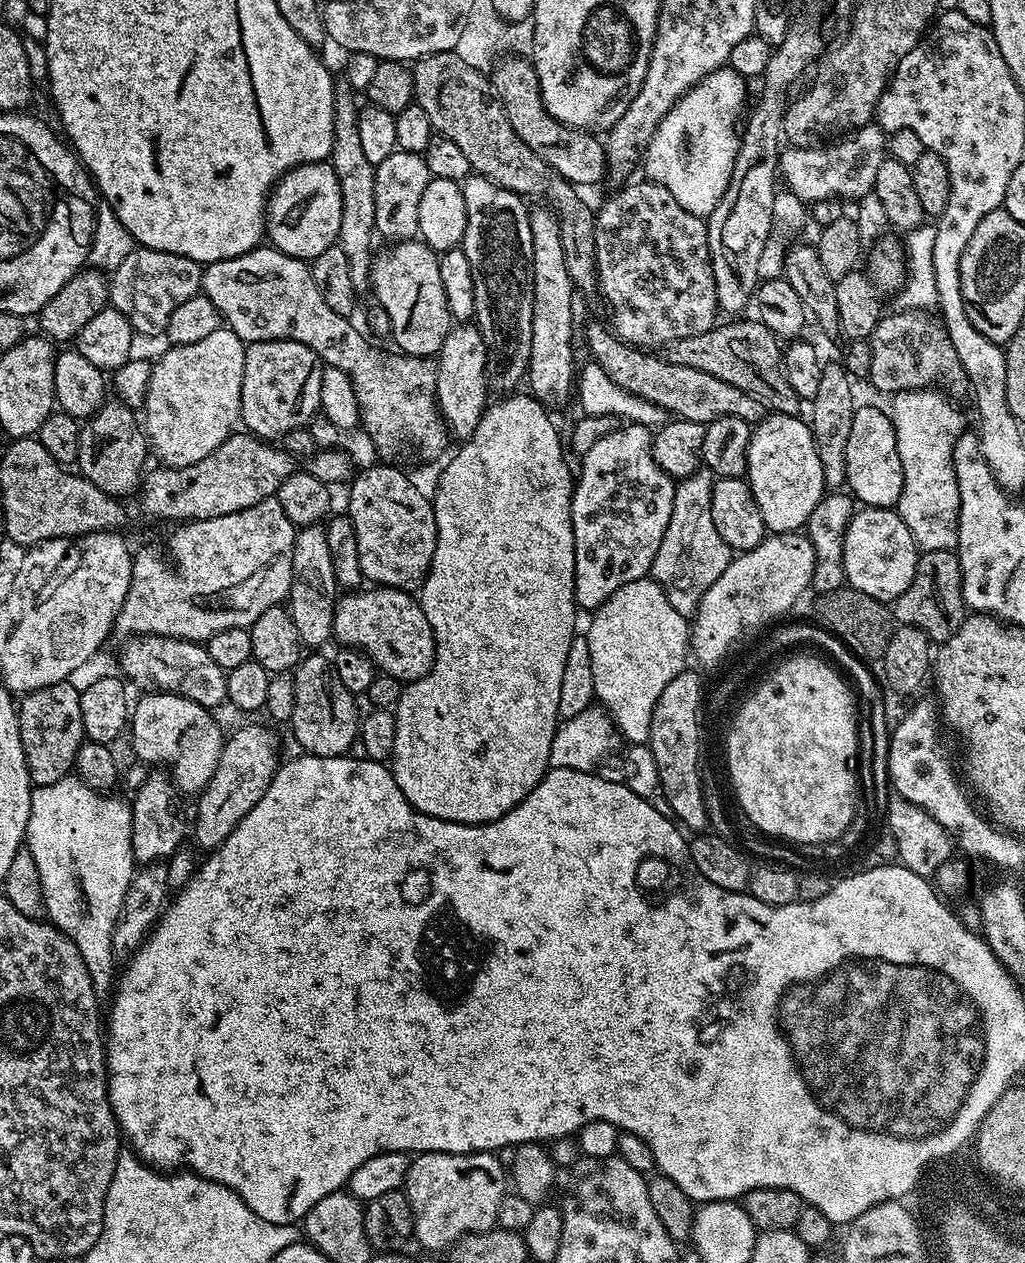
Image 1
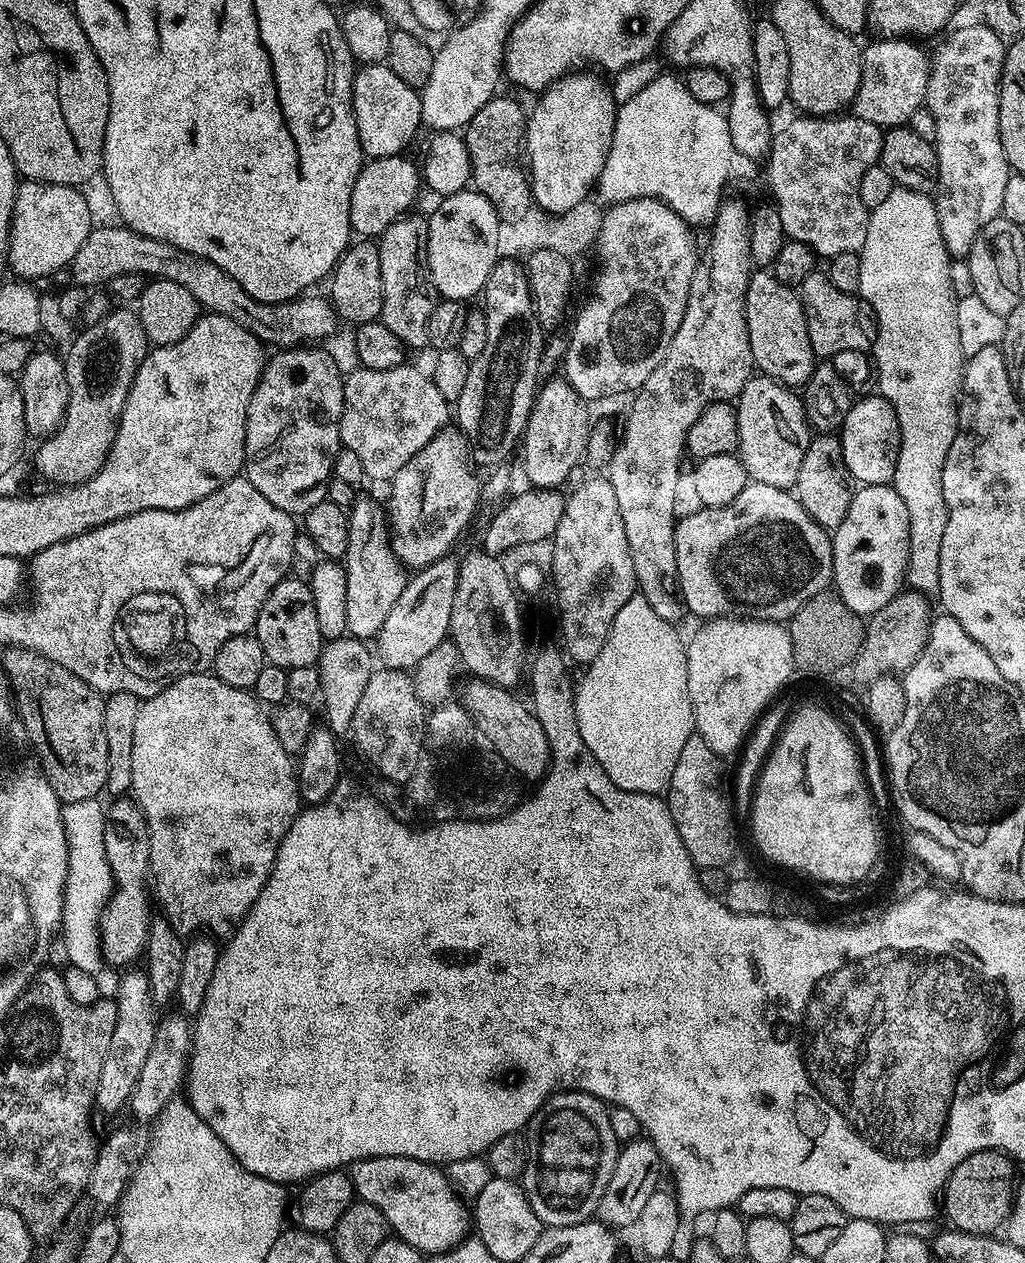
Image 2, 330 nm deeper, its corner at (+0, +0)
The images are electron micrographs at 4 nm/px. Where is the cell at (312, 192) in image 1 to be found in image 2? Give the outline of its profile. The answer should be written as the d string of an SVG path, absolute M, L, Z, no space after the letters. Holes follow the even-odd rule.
M401 154L398 156L391 156L390 158L378 158L377 160L369 159L361 168L358 178L354 182L354 190L350 190L350 222L352 223L352 231L360 238L378 238L382 233L391 226L394 221L401 220L404 216L409 215L413 211L414 205L417 203L418 197L422 191L422 172L412 160L407 160L407 155Z

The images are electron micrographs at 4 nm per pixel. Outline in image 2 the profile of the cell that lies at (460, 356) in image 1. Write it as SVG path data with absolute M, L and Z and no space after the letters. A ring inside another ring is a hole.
M446 426L392 476L386 523L392 552L405 569L425 568L453 551L452 543L480 508L482 480L475 471L468 439L455 427Z

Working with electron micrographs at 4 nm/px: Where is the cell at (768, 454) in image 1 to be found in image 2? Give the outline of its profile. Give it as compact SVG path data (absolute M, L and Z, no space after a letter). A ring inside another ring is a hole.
M753 374L746 382L746 386L740 392L734 407L738 418L738 434L740 446L738 455L740 461L746 466L749 481L766 486L778 486L788 490L795 485L798 478L798 470L802 467L802 454L806 454L806 446L810 439L808 420L804 416L804 405L801 397L796 396L791 387L780 384L777 380L771 380L763 374Z

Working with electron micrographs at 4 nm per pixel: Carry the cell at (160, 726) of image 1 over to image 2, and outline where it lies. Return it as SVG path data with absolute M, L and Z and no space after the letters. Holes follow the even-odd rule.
M204 670L175 677L158 694L147 697L141 703L138 718L134 718L134 770L131 795L146 818L150 834L150 876L154 881L155 899L158 904L160 899L160 904L164 907L163 919L167 920L181 938L195 937L203 933L200 932L203 928L209 928L210 931L227 937L239 925L254 906L258 894L262 894L272 873L282 840L286 838L290 826L302 811L300 784L296 781L293 757L286 750L282 750L282 742L278 742L278 734L274 734L272 718L265 705L261 704L249 689L226 686L226 682Z

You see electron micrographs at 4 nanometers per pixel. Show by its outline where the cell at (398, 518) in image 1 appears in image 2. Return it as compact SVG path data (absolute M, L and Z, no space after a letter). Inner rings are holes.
M364 498L357 499L350 509L348 529L348 552L342 557L346 574L347 635L368 642L380 635L382 622L386 622L394 602L398 602L398 594L402 594L407 586L409 577L404 565L392 552L386 512L381 505L379 508Z

